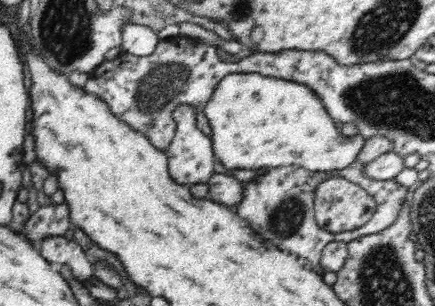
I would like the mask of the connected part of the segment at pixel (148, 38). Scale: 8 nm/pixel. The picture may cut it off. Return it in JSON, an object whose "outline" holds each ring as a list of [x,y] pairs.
{"outline":[[[132,22],[122,24],[119,31],[121,51],[136,57],[150,55],[160,41],[156,34],[156,31],[144,25]]]}

